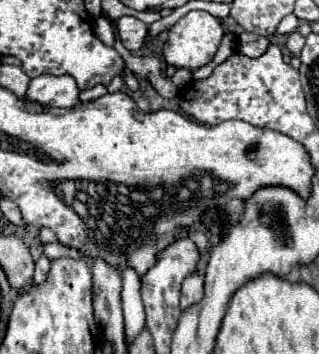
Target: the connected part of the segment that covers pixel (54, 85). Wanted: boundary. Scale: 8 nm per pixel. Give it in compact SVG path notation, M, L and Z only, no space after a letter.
M39 75L31 79L25 99L43 107L73 107L79 99L79 89L69 75Z

